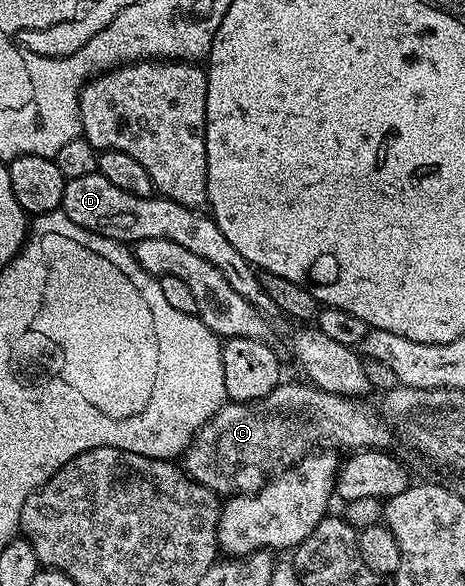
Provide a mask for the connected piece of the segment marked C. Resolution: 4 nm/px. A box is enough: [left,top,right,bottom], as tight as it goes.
[181,380,379,496]

